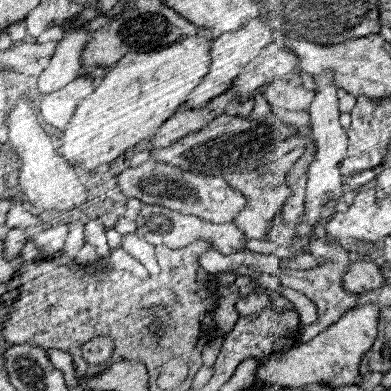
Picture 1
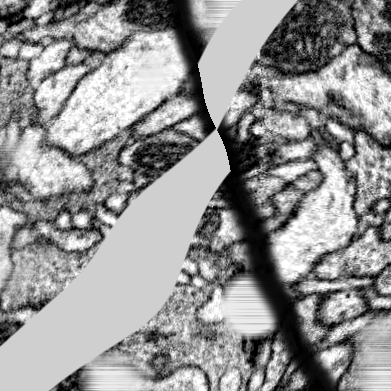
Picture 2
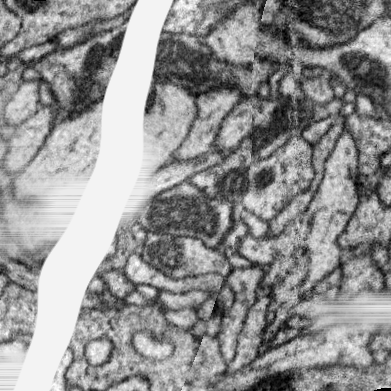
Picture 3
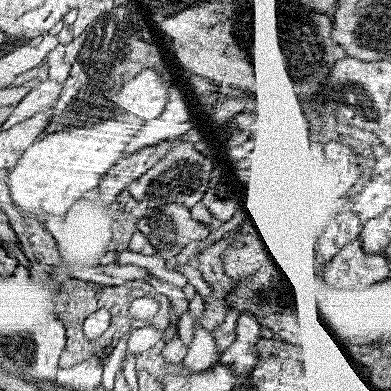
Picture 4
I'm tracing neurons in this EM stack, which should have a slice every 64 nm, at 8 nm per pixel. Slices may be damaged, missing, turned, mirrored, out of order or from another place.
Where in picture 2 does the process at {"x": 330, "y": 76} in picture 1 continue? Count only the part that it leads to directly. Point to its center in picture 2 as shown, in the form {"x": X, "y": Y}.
{"x": 327, "y": 227}

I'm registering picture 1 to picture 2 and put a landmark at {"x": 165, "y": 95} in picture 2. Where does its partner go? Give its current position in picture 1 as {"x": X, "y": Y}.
{"x": 159, "y": 121}

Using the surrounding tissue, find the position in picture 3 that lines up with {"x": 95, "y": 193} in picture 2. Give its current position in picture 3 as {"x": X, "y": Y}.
{"x": 116, "y": 249}

